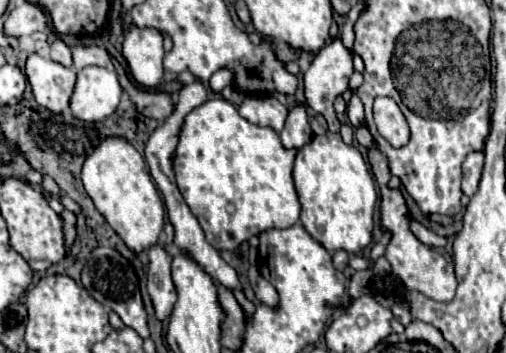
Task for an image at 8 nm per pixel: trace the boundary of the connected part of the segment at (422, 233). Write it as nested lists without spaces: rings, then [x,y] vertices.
[[[416,220],[410,222],[410,230],[412,230],[412,234],[414,234],[422,244],[426,244],[426,246],[432,246],[432,248],[444,248],[444,246],[446,246],[446,238],[430,232],[428,228],[424,228],[424,226],[422,226],[420,222],[416,222]]]

